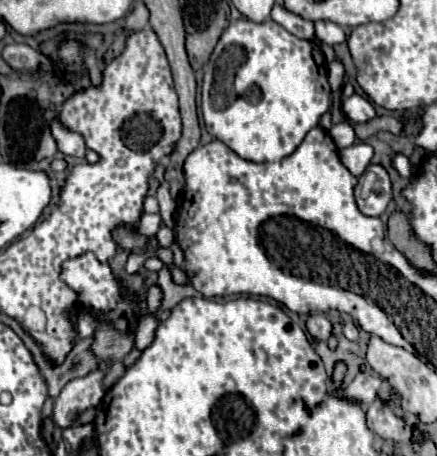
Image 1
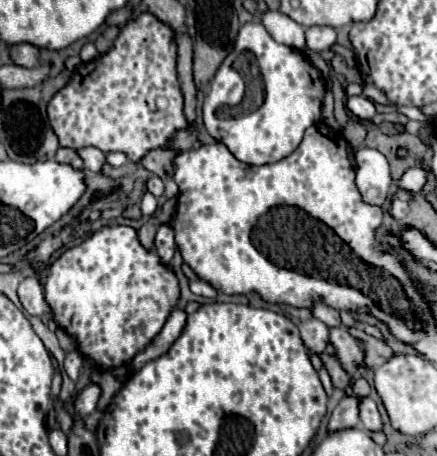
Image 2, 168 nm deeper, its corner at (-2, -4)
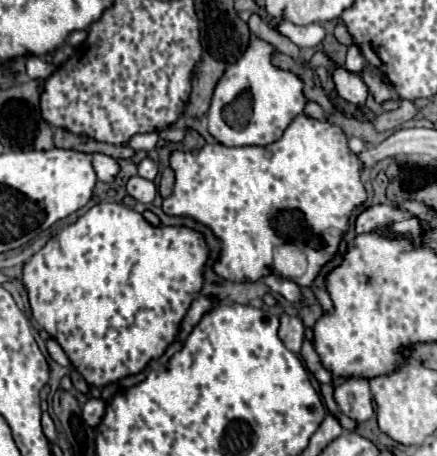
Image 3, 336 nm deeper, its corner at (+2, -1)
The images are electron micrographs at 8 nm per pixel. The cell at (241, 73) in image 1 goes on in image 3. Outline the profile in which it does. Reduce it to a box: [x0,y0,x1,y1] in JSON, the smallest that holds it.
[208,38,306,146]

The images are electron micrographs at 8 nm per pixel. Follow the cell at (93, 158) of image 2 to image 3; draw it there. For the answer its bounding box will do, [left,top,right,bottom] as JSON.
[92,154,120,182]

